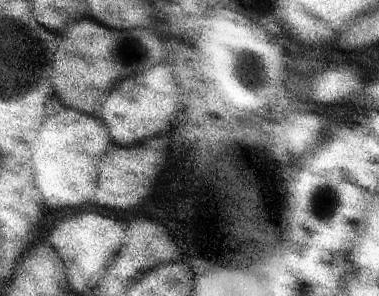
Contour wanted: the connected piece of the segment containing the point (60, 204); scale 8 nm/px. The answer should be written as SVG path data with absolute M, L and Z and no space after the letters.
M42 112L42 136L38 136L38 132L30 136L26 134L26 164L34 164L34 180L38 180L38 192L42 192L42 200L46 200L50 208L86 208L86 204L94 204L94 188L98 188L98 180L102 176L102 168L92 164L98 160L92 160L94 156L90 156L90 136L94 136L90 126L102 122L96 122L90 116L90 120L86 120L86 128L76 134L72 124L66 124L64 120L66 118L60 118L60 112Z

